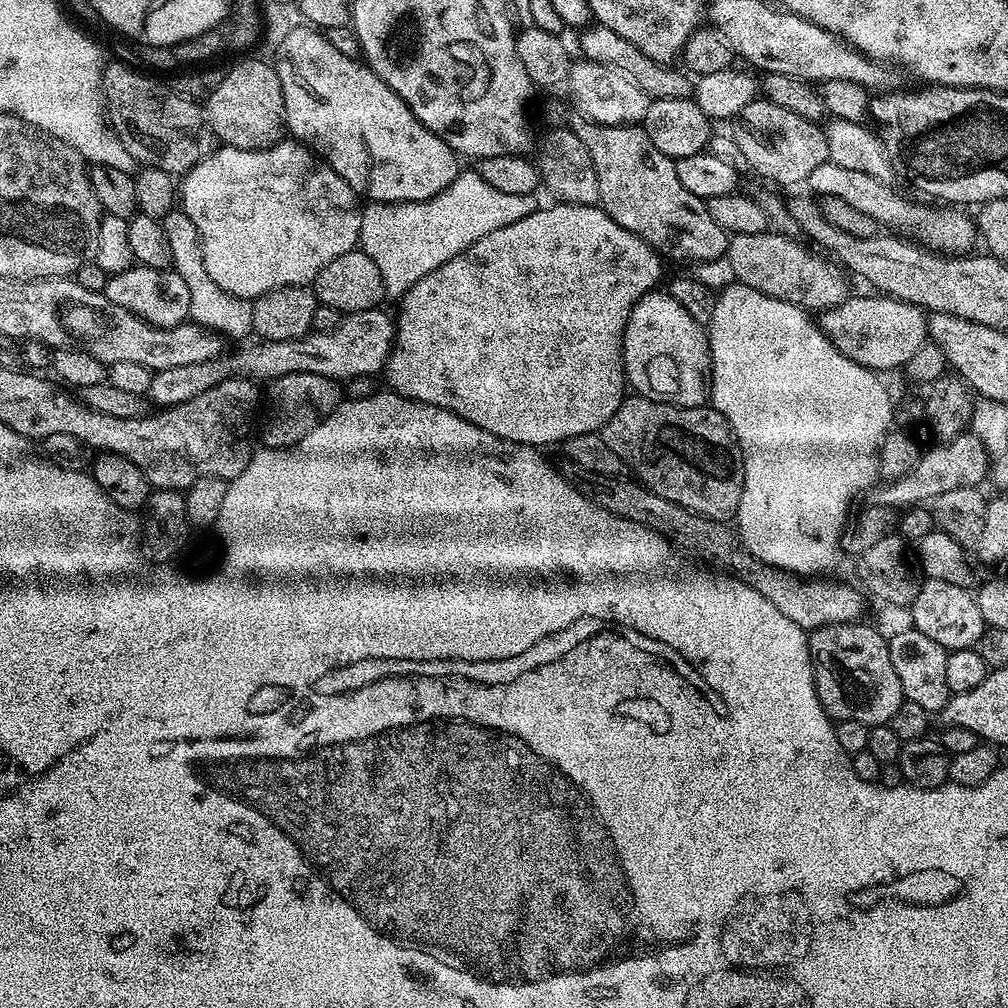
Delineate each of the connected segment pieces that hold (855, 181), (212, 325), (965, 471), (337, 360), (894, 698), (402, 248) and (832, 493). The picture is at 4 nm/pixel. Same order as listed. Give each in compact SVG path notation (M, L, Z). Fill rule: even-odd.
M829 162L813 170L806 182L806 188L809 193L820 198L826 196L842 198L842 202L850 202L854 210L862 210L862 214L870 214L870 218L874 218L877 225L884 227L885 224L888 227L885 229L896 234L903 234L919 242L923 247L941 254L964 254L971 249L968 247L972 243L977 243L977 229L973 221L971 224L960 213L963 211L959 207L932 206L936 208L927 208L924 204L915 204L914 201L899 196L890 185L884 183L888 182L881 177L862 174L862 170L846 170L846 166L838 166Z
M173 210L165 214L162 219L166 238L170 242L172 268L186 282L186 290L190 290L190 310L188 315L191 323L207 328L217 337L229 336L232 340L240 340L243 336L251 337L252 331L252 301L243 300L234 294L226 294L210 273L206 270L206 262L202 258L202 242L198 234L198 226L190 222L190 218L183 210Z
M965 434L954 438L948 444L937 443L932 447L936 448L930 449L929 452L927 449L921 455L913 472L883 485L884 493L878 496L879 503L896 508L920 506L946 494L946 490L983 485L983 480L988 476L988 456L975 434Z
M383 307L347 313L329 332L309 332L297 340L260 340L249 348L237 352L225 351L206 362L194 362L190 366L170 366L170 370L155 373L148 391L151 403L156 406L171 406L190 402L198 394L206 394L223 380L250 380L271 382L286 374L309 372L328 376L335 382L343 382L351 376L372 376L381 371L392 354L394 320L384 313Z
M865 622L811 629L808 649L816 693L833 721L850 719L869 726L888 724L904 698L902 682L890 663L885 633Z
M474 170L461 171L460 175L446 186L434 198L426 198L416 202L394 202L393 204L378 204L368 202L362 208L362 230L360 231L359 247L378 266L378 274L382 274L382 286L385 297L402 298L426 274L438 270L450 258L462 254L478 238L486 238L490 230L502 230L502 226L510 226L510 222L519 222L534 214L538 207L537 197L533 194L505 194L503 190L494 190L490 182L486 182Z
M739 282L732 285L716 297L714 318L706 325L708 333L708 349L712 351L712 367L710 369L710 404L716 411L721 412L728 419L740 446L740 456L744 459L744 489L740 499L738 532L746 541L748 549L757 558L776 558L779 567L787 572L797 574L820 574L823 568L828 568L836 560L836 551L842 548L842 537L846 532L846 525L853 511L852 503L871 486L877 483L880 457L878 455L882 442L893 431L892 416L894 420L894 404L884 389L884 384L879 380L877 373L870 368L863 368L858 362L846 358L824 337L824 333L814 323L807 311L796 308L790 302L782 302L778 298L770 298L758 290Z

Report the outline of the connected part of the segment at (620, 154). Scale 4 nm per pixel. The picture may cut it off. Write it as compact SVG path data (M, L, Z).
M577 117L576 122L572 124L573 131L578 134L578 138L585 143L586 148L590 151L591 161L594 162L594 170L598 170L598 194L600 195L599 207L603 208L605 214L610 218L614 218L614 222L618 222L618 226L622 226L626 230L630 230L630 234L634 234L638 238L642 238L642 242L649 244L652 249L660 253L661 257L672 260L716 260L725 255L728 250L729 233L722 230L722 226L718 226L718 222L714 222L714 218L710 218L710 210L707 203L699 200L694 194L690 194L690 190L686 190L686 186L682 186L682 182L678 179L678 170L676 169L676 161L671 156L662 154L662 150L658 150L658 146L654 146L654 142L650 142L650 138L645 134L643 127L636 124L598 124L585 117Z

